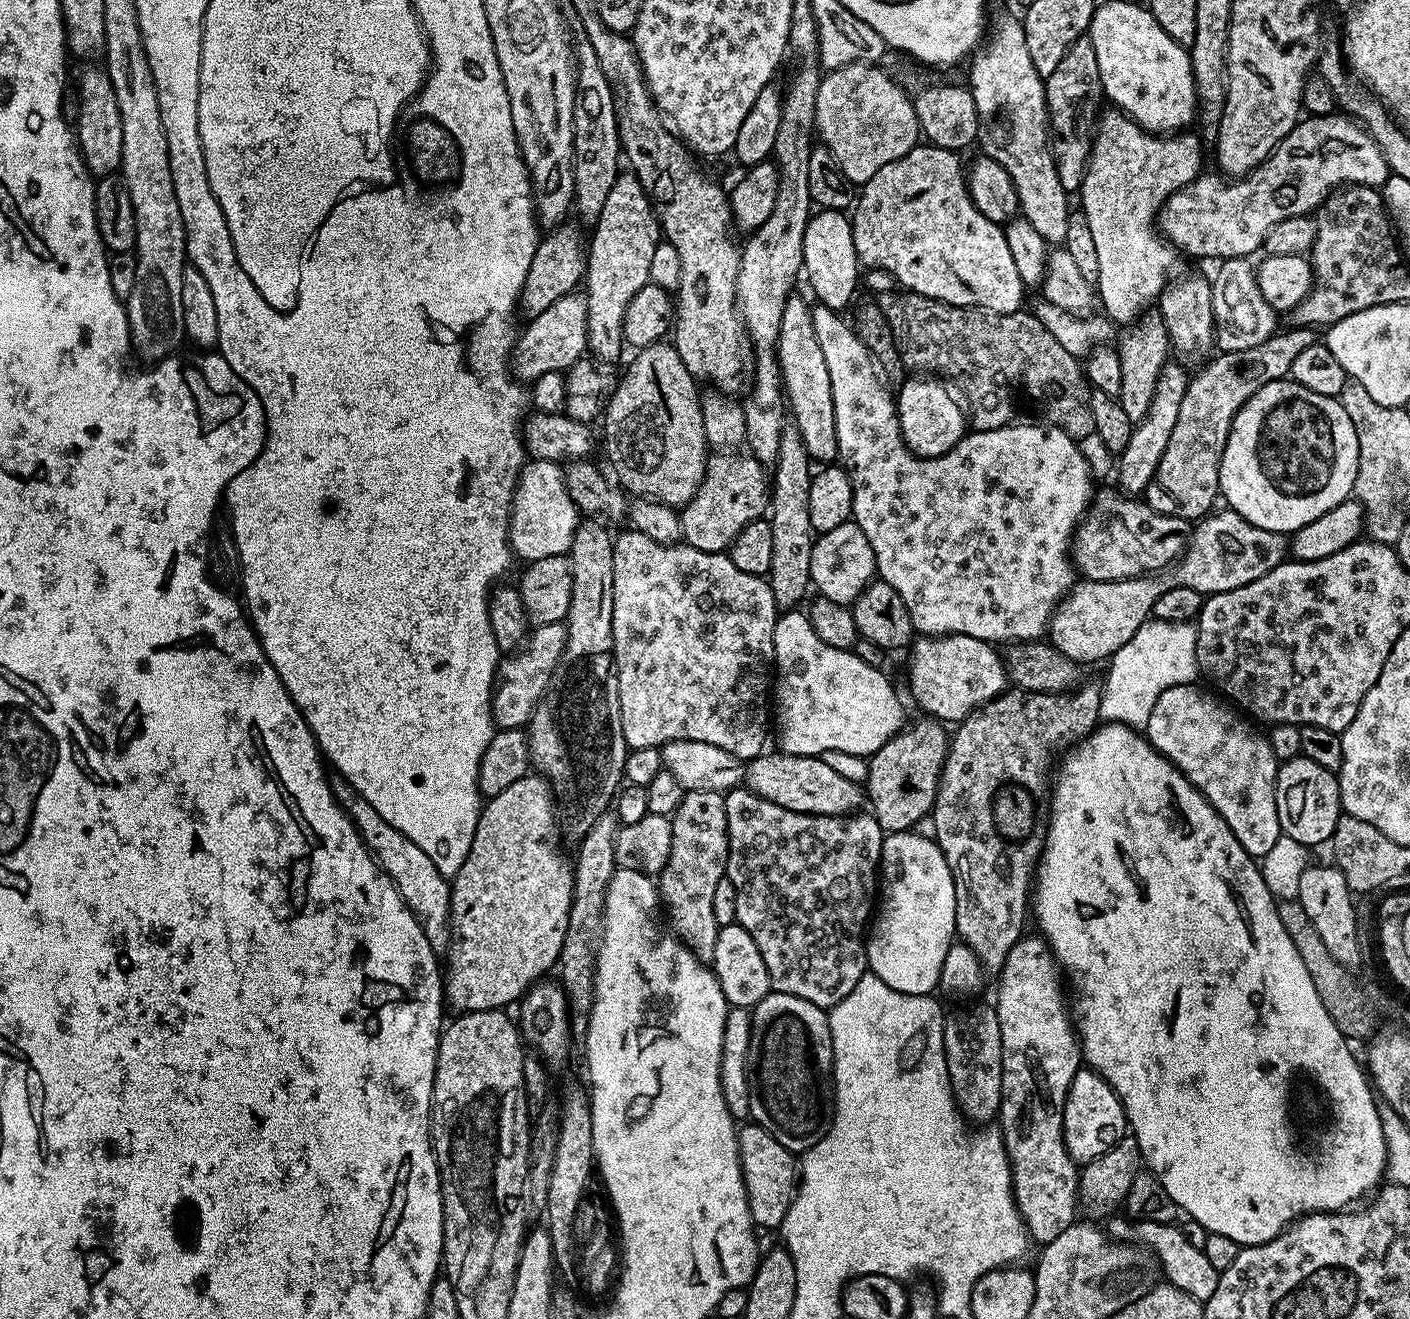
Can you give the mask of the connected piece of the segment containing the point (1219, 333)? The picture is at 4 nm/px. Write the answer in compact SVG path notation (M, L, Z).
M1244 258L1226 260L1219 265L1216 277L1211 277L1212 309L1214 310L1214 326L1216 327L1215 347L1220 352L1234 350L1250 350L1250 346L1258 346L1258 342L1266 342L1276 335L1278 313L1266 298L1262 298L1262 290L1256 281L1253 265Z

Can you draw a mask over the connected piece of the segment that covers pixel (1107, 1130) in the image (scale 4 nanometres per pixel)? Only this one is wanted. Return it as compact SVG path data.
M1081 1067L1070 1082L1064 1103L1064 1145L1070 1158L1080 1166L1094 1162L1094 1158L1106 1154L1128 1131L1124 1107L1114 1090L1097 1072Z

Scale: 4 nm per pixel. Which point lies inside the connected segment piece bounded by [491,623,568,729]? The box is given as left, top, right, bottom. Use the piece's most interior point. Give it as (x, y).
(523, 676)

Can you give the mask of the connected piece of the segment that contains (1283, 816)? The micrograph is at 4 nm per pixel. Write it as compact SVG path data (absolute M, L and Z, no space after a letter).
M1303 754L1283 761L1276 769L1276 805L1283 835L1309 846L1327 845L1342 815L1337 773L1310 762Z

